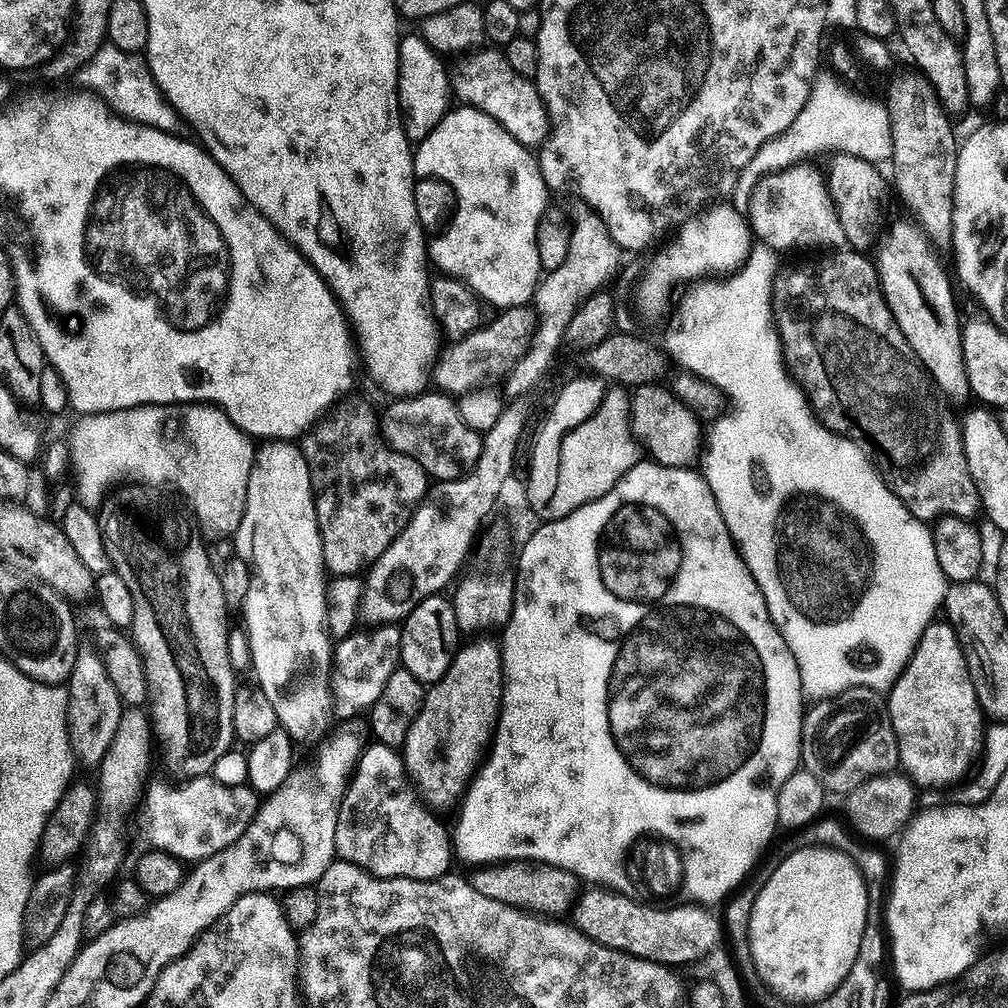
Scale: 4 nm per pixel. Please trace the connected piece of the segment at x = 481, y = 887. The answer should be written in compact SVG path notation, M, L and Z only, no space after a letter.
M505 860L485 863L470 876L474 890L494 898L494 902L509 904L522 912L530 912L545 918L560 918L575 905L581 891L581 881L573 872L562 870L553 864L541 864L531 860Z

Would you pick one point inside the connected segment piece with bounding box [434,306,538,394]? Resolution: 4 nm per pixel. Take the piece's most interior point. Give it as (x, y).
(490, 350)

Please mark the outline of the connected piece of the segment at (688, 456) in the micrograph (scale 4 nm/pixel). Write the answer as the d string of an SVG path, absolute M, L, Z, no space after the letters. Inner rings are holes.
M663 383L637 384L630 392L632 433L645 453L662 466L687 468L695 465L702 456L701 417L687 407Z

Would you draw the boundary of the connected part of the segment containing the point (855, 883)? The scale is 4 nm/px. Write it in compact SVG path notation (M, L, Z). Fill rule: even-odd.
M799 848L796 852L788 852L785 857L785 860L765 878L764 885L761 883L756 889L754 906L748 923L748 952L752 955L752 969L756 971L756 980L764 983L771 995L780 997L789 1005L810 1006L816 1000L826 998L833 992L840 985L840 980L846 978L850 966L854 964L857 950L866 935L864 927L868 924L868 911L870 911L868 892L865 890L864 879L857 871L856 864L848 856L833 848Z

